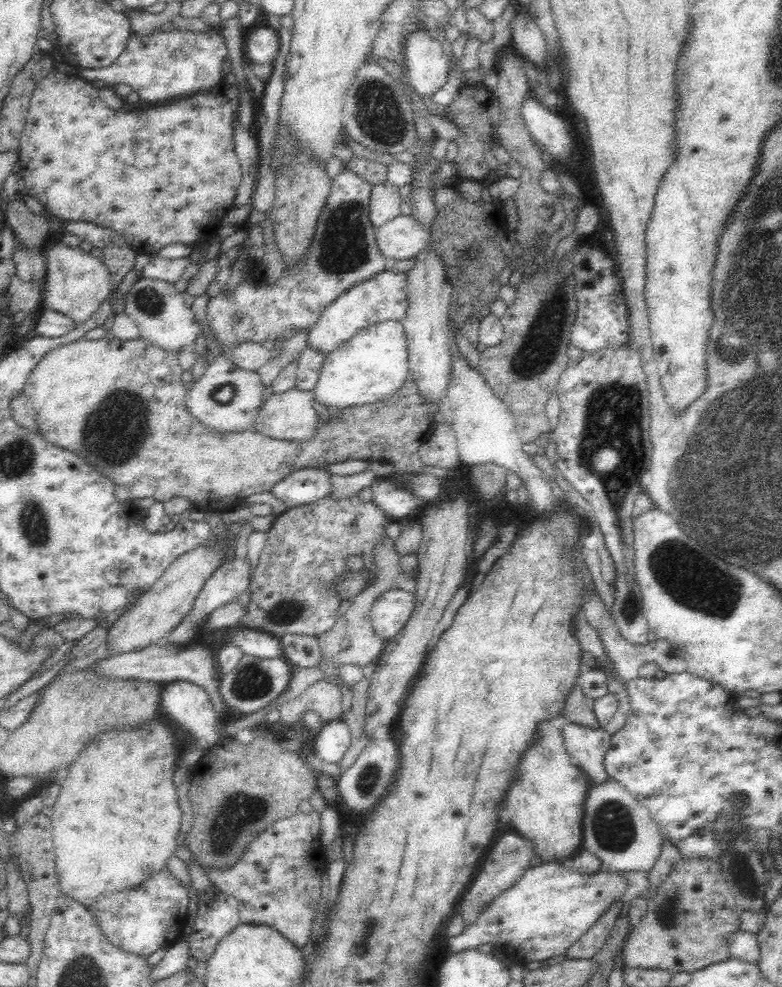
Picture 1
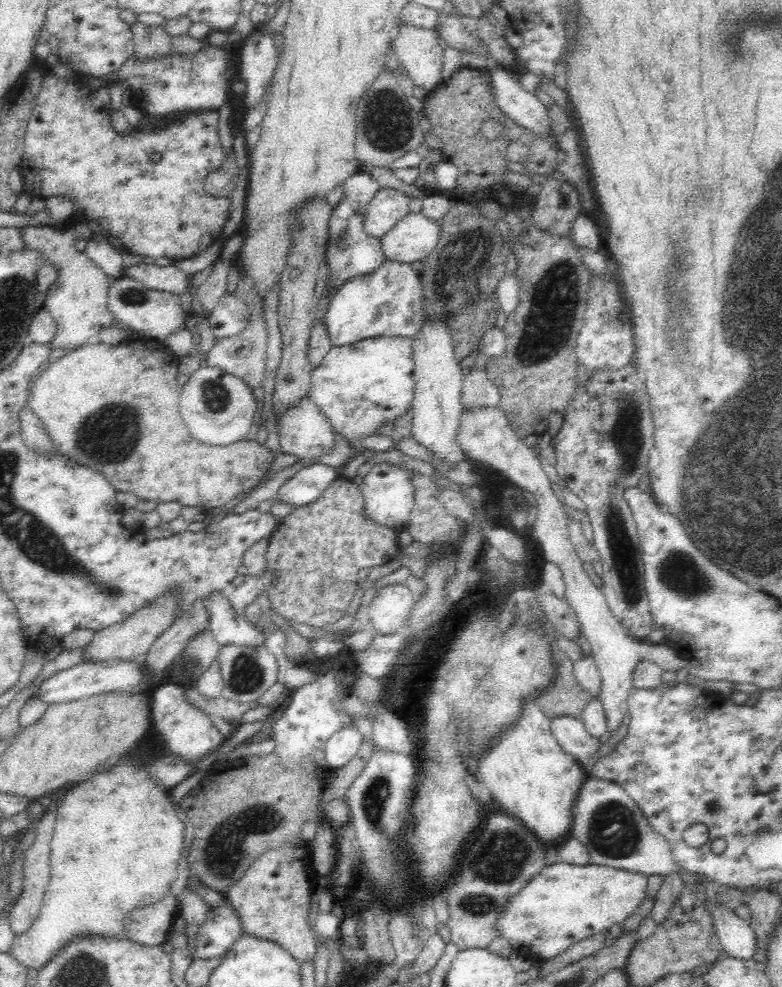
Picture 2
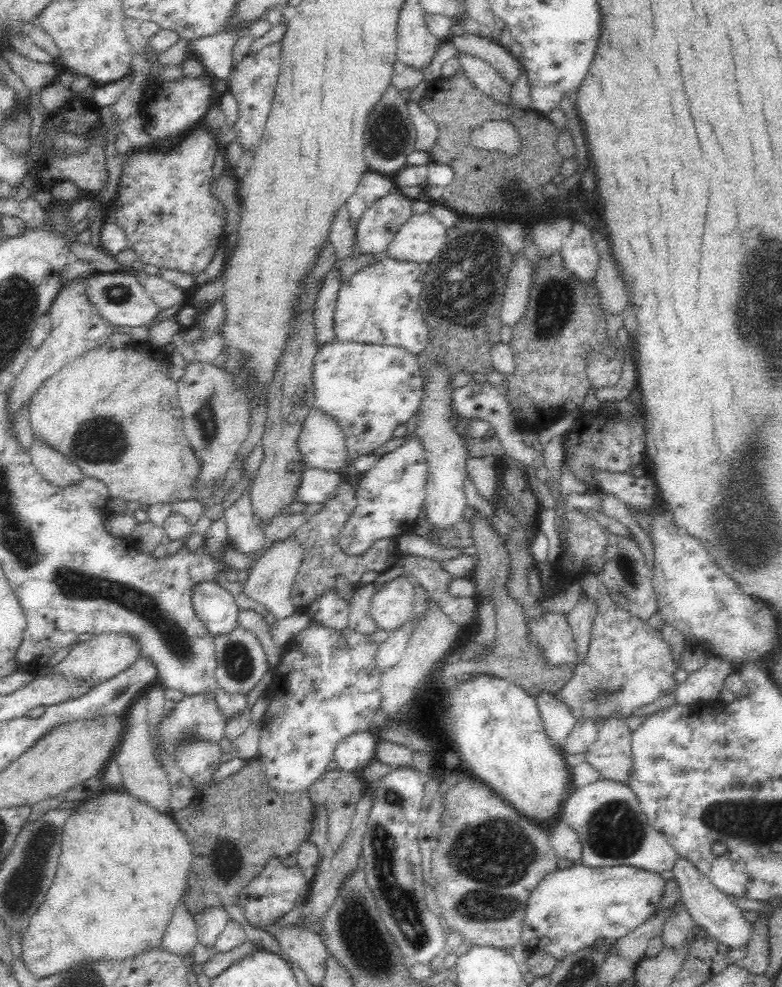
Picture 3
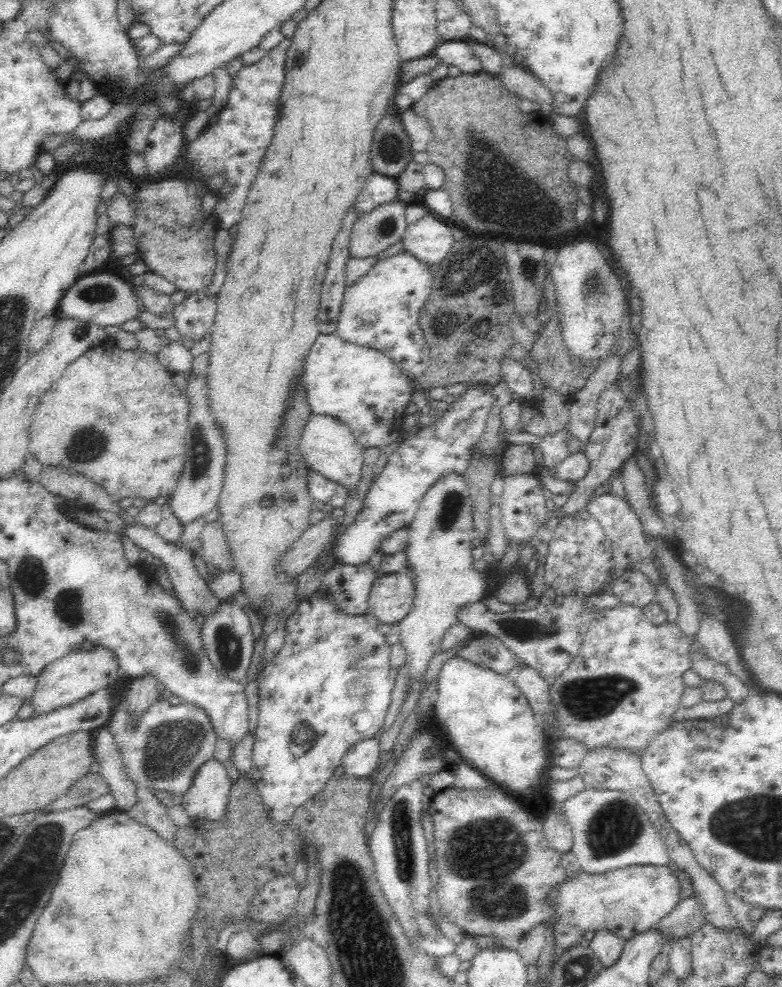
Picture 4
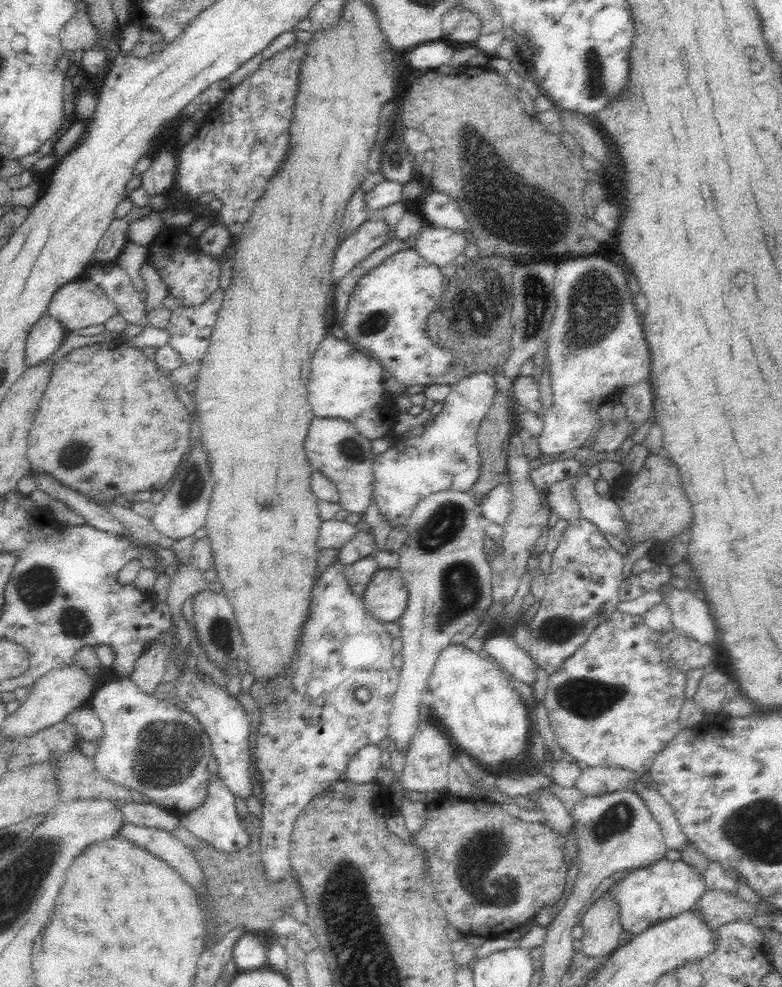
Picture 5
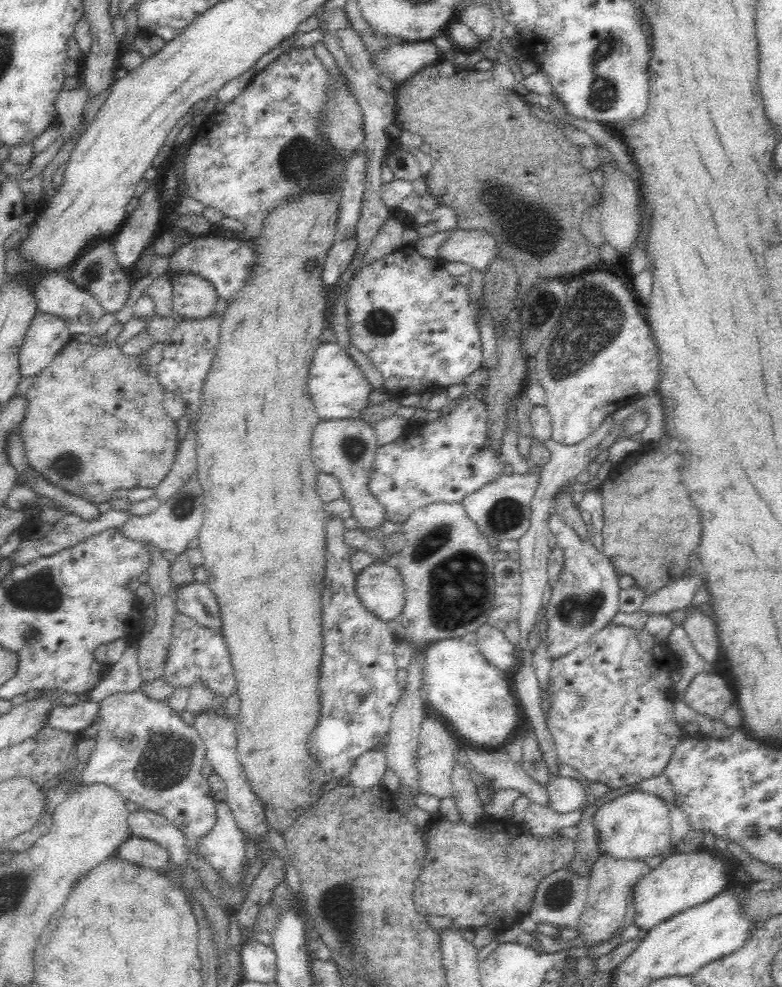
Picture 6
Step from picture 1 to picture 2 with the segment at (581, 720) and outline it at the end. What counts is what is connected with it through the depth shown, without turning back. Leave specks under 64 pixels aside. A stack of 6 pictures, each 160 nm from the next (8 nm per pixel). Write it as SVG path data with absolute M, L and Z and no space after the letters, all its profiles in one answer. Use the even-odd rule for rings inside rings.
M550 646L550 655L554 661L554 680L544 686L540 692L531 697L535 706L538 706L546 716L582 716L582 710L591 702L588 695L578 681L573 671L573 661L558 647Z

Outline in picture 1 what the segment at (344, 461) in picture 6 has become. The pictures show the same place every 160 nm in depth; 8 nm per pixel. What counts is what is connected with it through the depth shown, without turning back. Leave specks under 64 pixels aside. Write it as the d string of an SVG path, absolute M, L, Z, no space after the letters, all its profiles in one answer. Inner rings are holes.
M297 387L290 388L282 394L272 394L261 404L252 429L263 436L274 440L286 440L288 442L308 442L316 436L320 428L320 419L314 409L316 400L311 391L300 390Z

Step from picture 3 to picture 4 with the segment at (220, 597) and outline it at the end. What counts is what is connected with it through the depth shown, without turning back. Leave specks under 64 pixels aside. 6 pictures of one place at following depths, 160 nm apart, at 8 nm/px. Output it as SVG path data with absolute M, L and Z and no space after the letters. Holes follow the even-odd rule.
M124 524L124 526L122 526L122 533L132 539L132 542L134 542L138 548L152 554L152 557L156 559L156 564L160 564L166 569L166 573L168 573L174 590L177 592L177 598L181 600L181 604L183 604L183 608L186 611L189 611L191 614L202 614L204 617L208 616L208 612L214 612L214 610L218 608L218 604L220 604L221 600L210 593L208 585L198 575L194 563L195 553L193 551L180 546L177 543L170 543L167 540L160 538L160 535L155 529L146 528L141 524Z

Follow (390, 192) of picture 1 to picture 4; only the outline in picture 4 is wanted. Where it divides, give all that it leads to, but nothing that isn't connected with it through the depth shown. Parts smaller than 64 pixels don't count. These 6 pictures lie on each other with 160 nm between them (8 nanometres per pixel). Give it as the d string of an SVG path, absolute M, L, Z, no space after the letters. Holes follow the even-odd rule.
M396 200L361 213L352 230L348 256L352 259L374 256L403 240L403 234L407 231L404 219L407 205Z

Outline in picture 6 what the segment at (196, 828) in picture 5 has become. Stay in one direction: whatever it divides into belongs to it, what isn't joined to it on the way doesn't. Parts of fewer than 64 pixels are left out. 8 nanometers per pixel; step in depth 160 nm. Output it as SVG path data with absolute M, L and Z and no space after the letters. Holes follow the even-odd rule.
M227 801L217 803L216 816L215 827L200 839L197 850L214 867L219 879L235 889L244 876L244 835L236 825Z

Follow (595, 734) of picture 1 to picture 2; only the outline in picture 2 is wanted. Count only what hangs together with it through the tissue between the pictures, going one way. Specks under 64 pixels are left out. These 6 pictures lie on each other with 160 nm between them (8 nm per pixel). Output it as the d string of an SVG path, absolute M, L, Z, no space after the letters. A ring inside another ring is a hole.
M552 716L550 718L550 731L562 750L571 759L586 760L590 758L594 752L601 754L600 742L597 738L588 734L584 729L584 723L581 719L574 716Z

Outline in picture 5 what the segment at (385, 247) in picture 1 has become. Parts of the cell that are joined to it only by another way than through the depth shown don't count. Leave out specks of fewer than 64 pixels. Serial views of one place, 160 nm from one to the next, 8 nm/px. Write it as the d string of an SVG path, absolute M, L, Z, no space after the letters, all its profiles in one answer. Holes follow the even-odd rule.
M425 222L422 233L415 241L415 249L430 264L442 268L452 268L454 260L464 254L468 244L474 245L474 237L469 242L465 233L458 230L434 228Z

